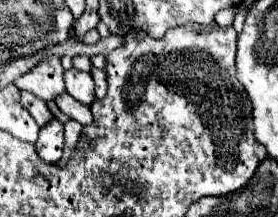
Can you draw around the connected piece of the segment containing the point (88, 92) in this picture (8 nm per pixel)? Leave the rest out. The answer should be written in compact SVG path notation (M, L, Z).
M72 68L72 70L64 72L64 82L66 82L66 92L74 100L82 102L84 106L90 106L96 100L94 98L94 80L90 74Z

